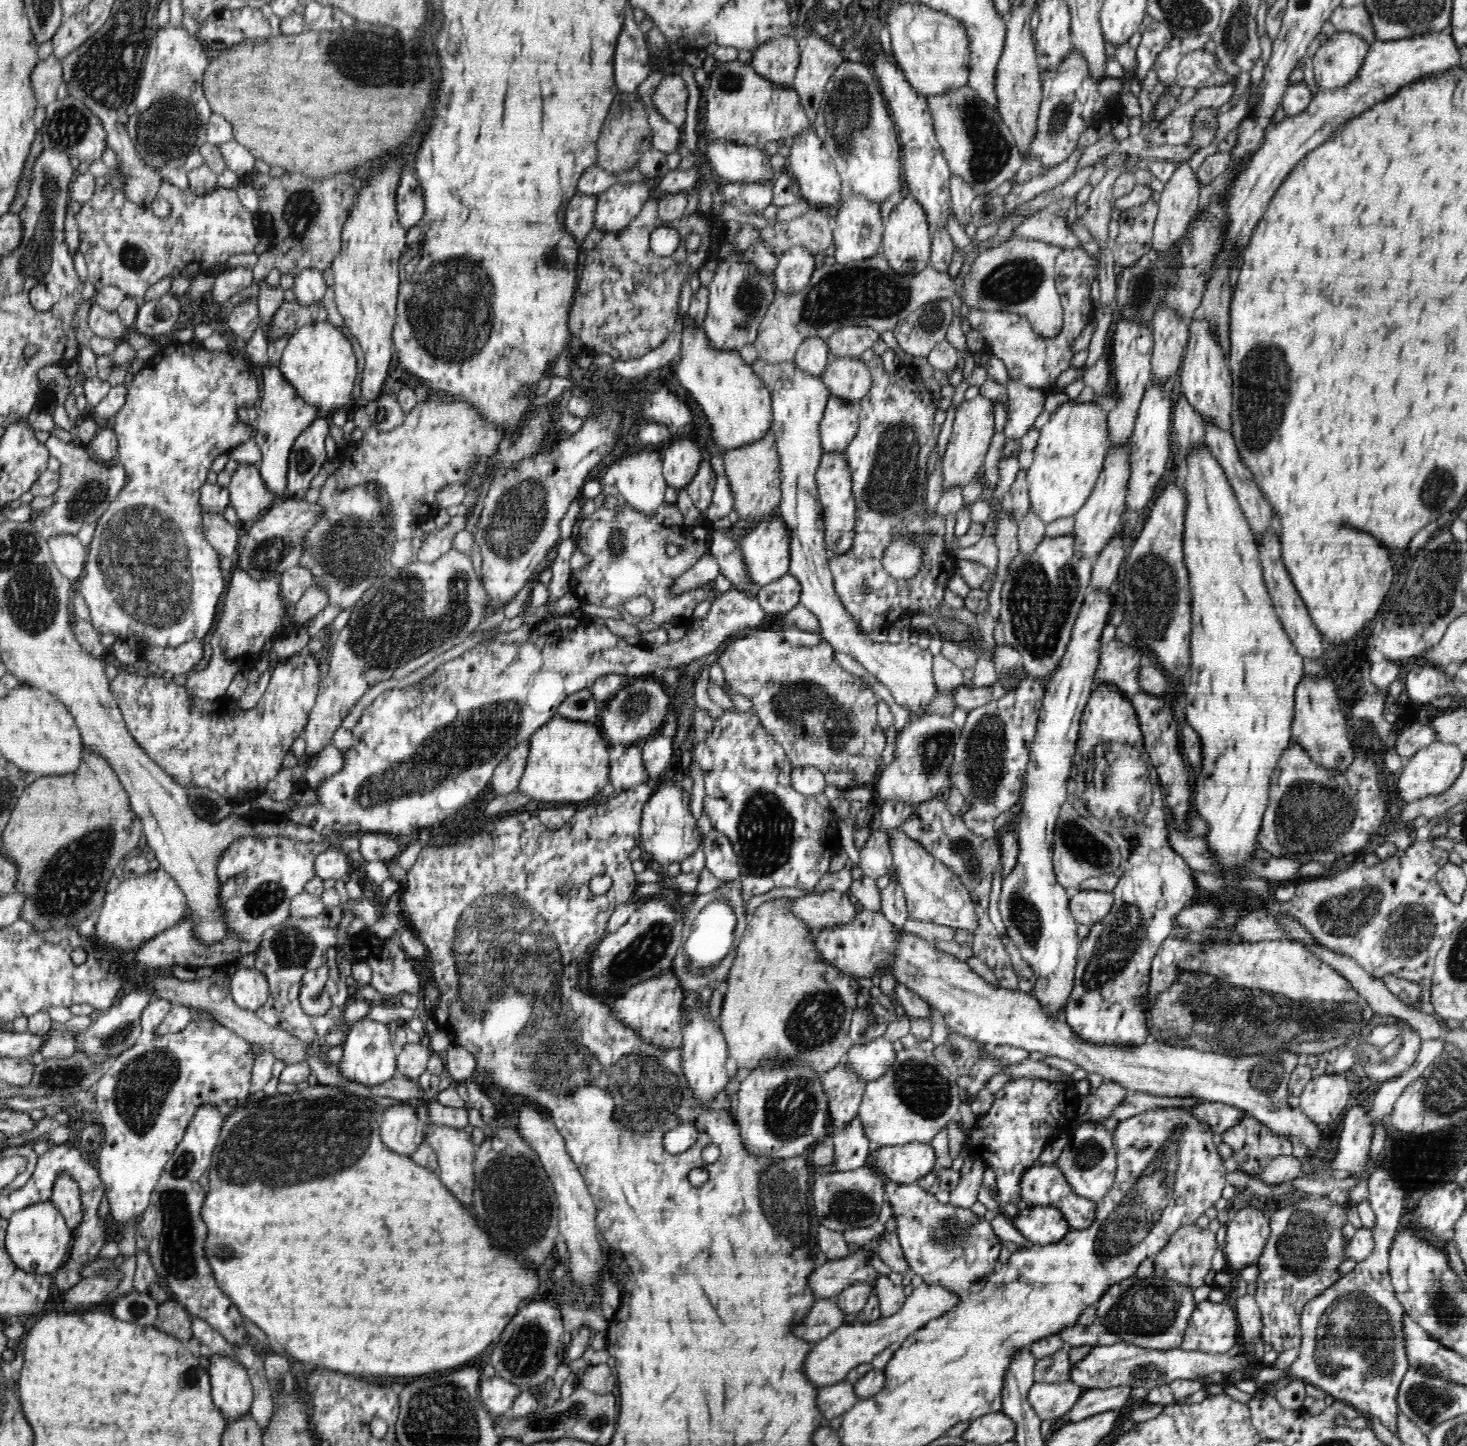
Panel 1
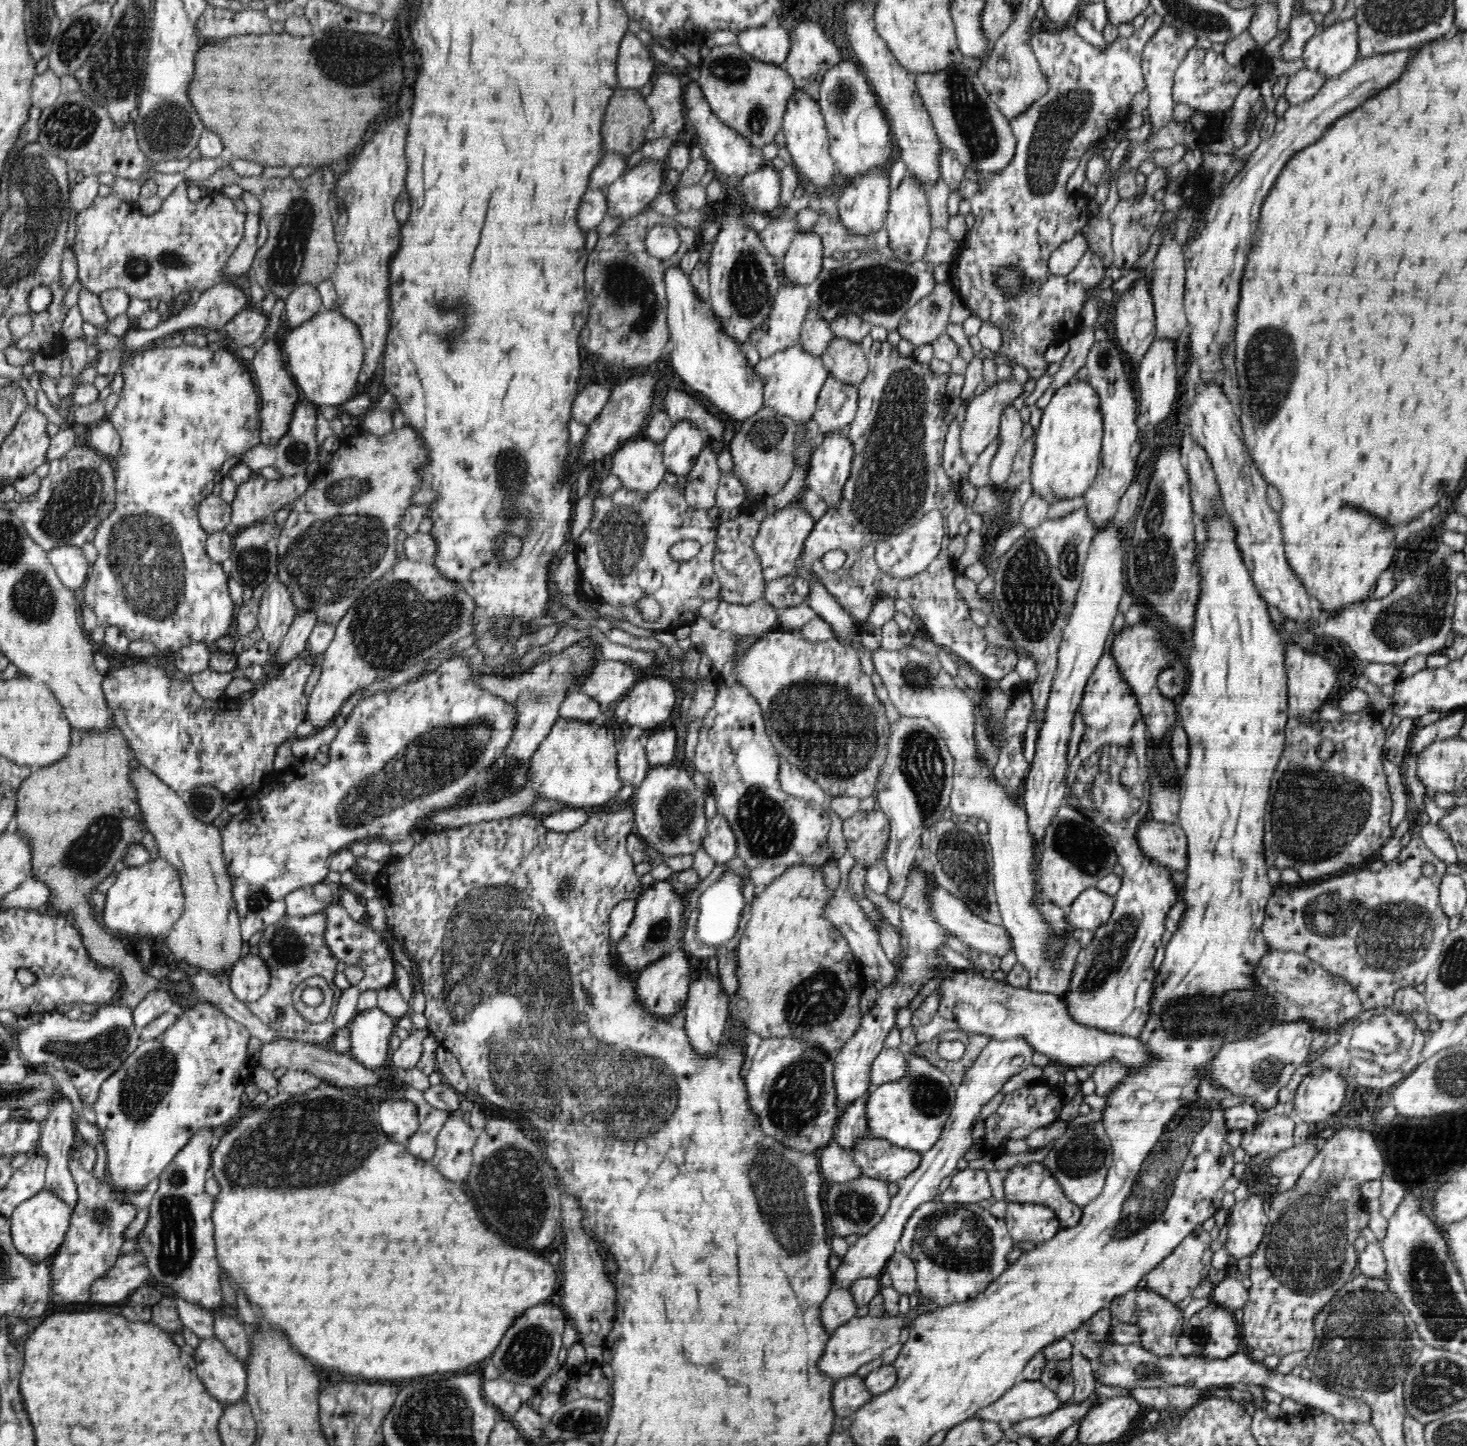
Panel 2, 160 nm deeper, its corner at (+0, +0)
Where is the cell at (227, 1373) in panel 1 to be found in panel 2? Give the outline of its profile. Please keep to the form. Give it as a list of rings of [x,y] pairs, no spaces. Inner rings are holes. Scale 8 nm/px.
[[[216,1336],[200,1339],[198,1346],[191,1351],[196,1362],[197,1374],[200,1381],[216,1400],[220,1400],[226,1406],[235,1405],[236,1402],[244,1401],[248,1390],[248,1374],[245,1364],[232,1355],[224,1344]]]

